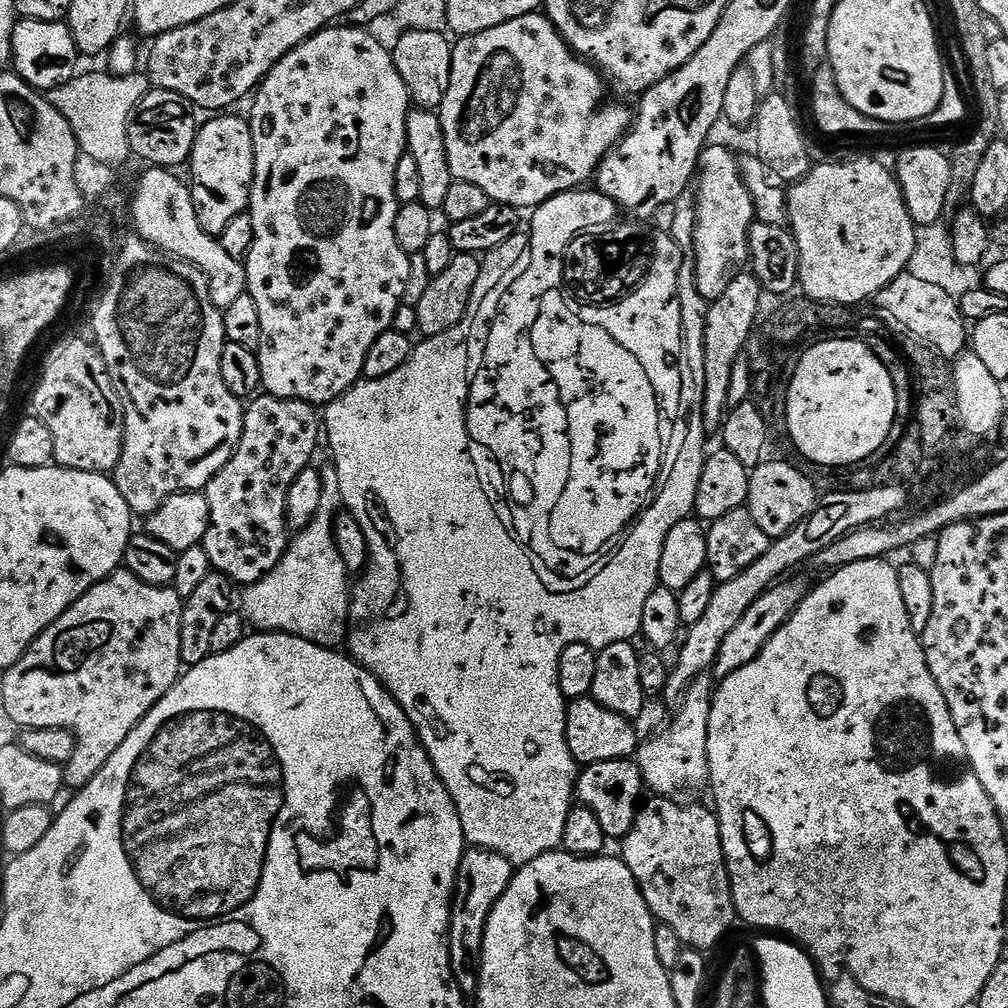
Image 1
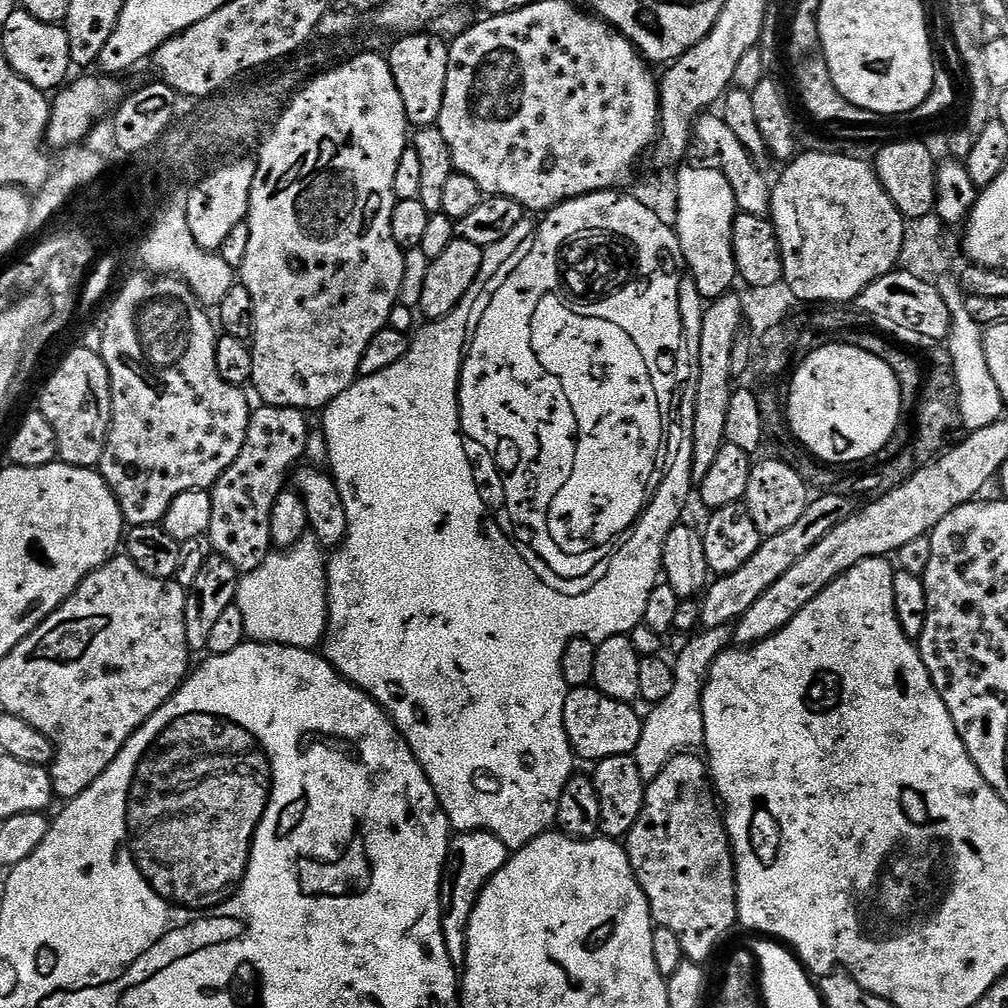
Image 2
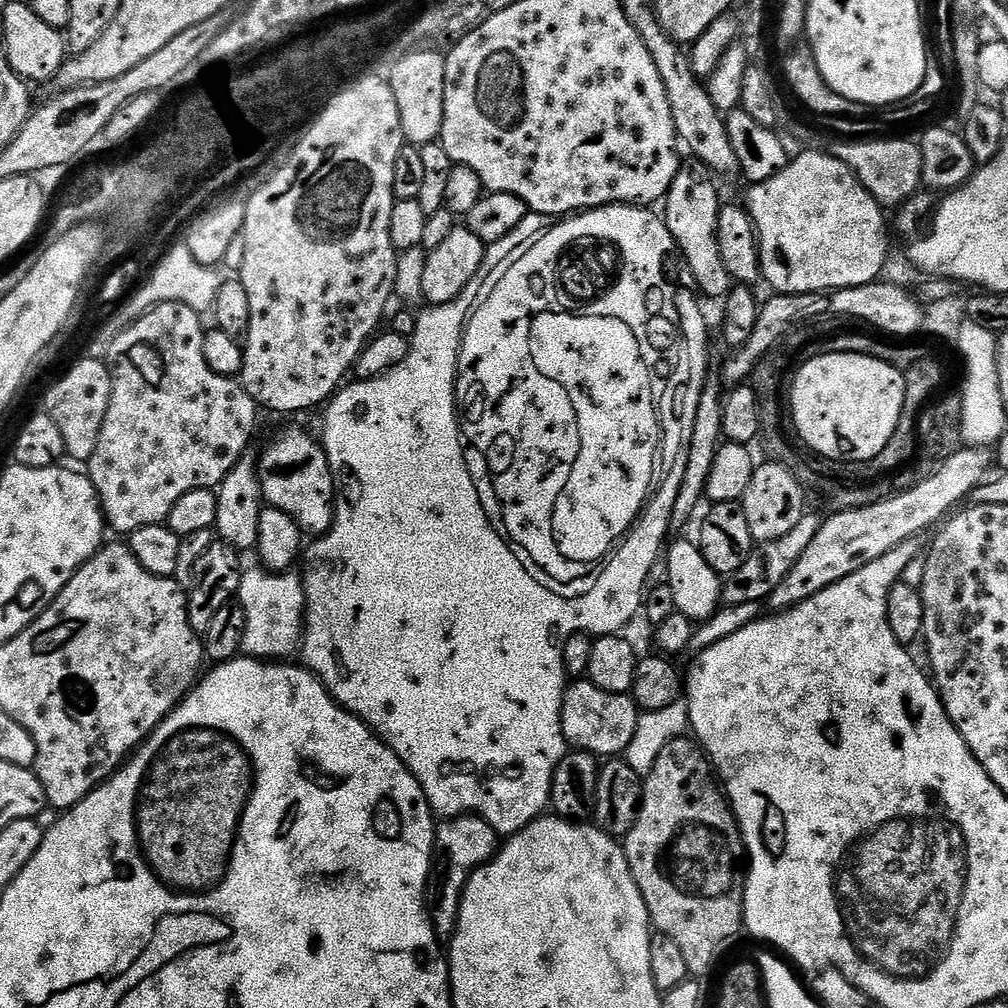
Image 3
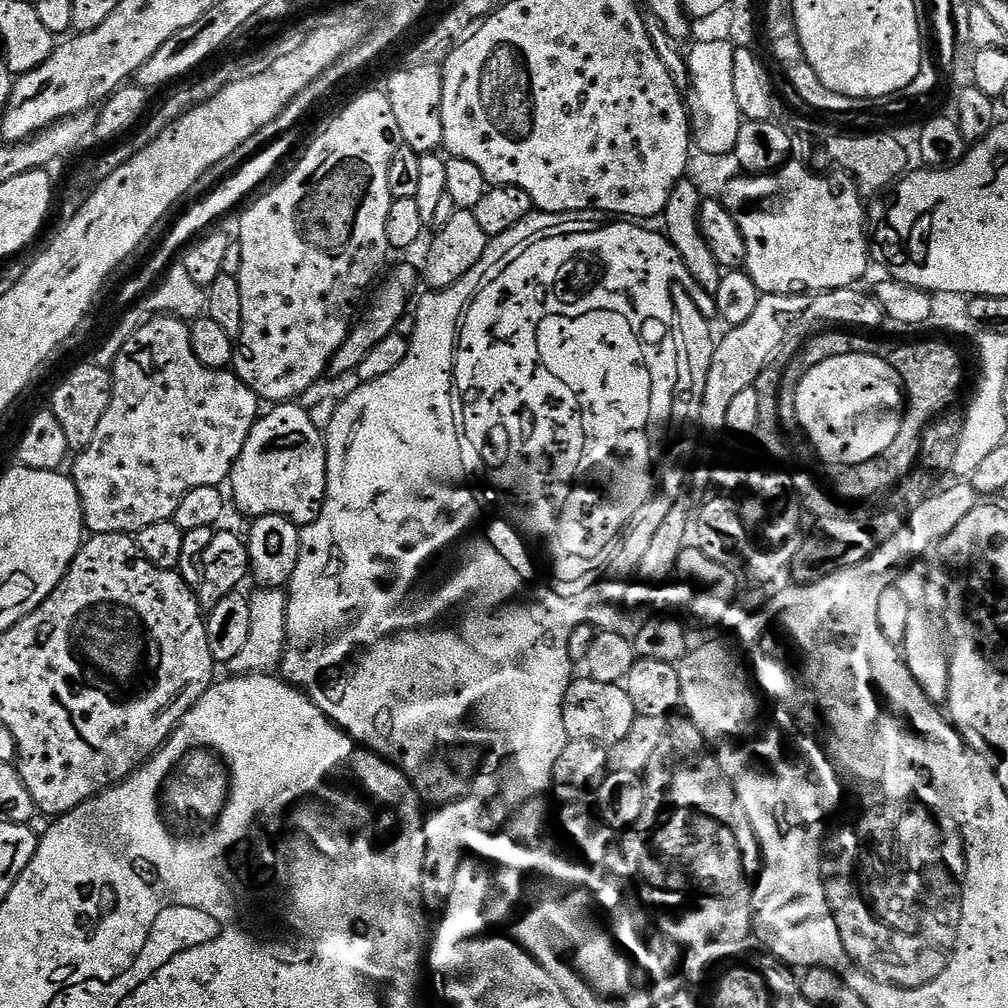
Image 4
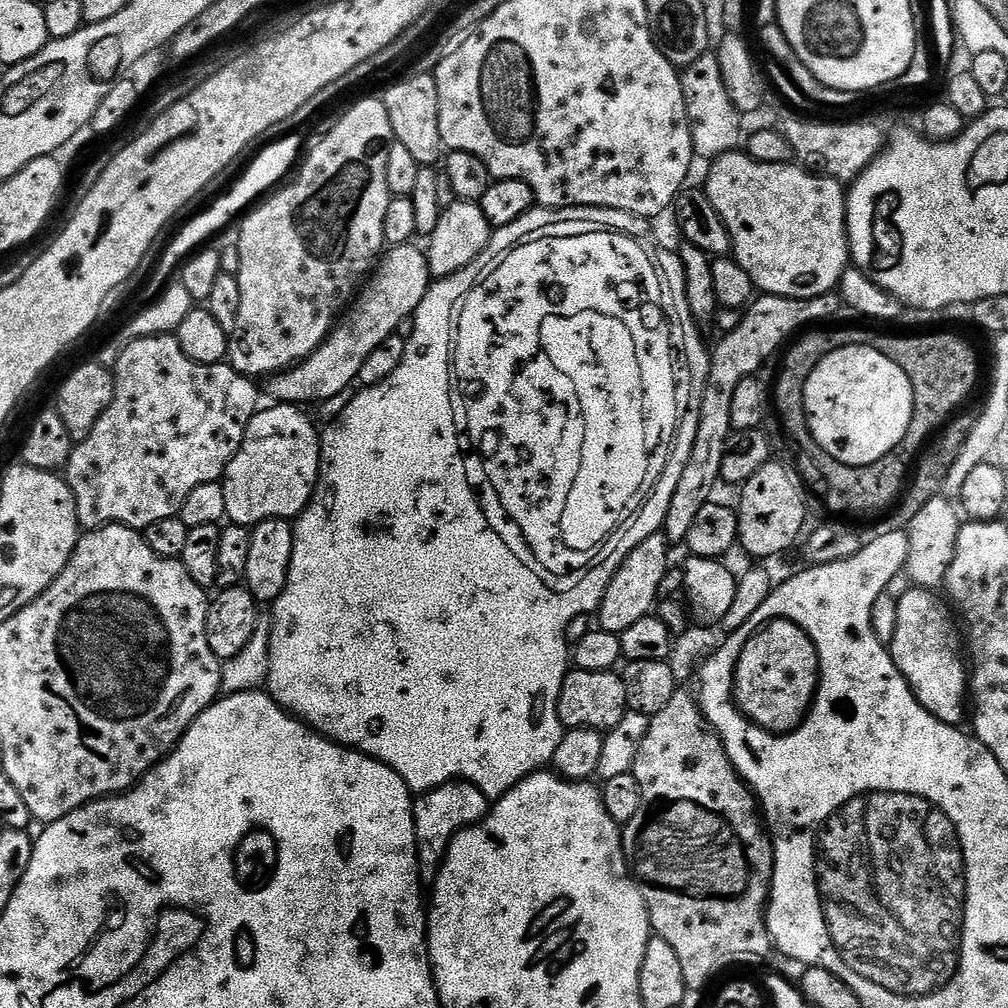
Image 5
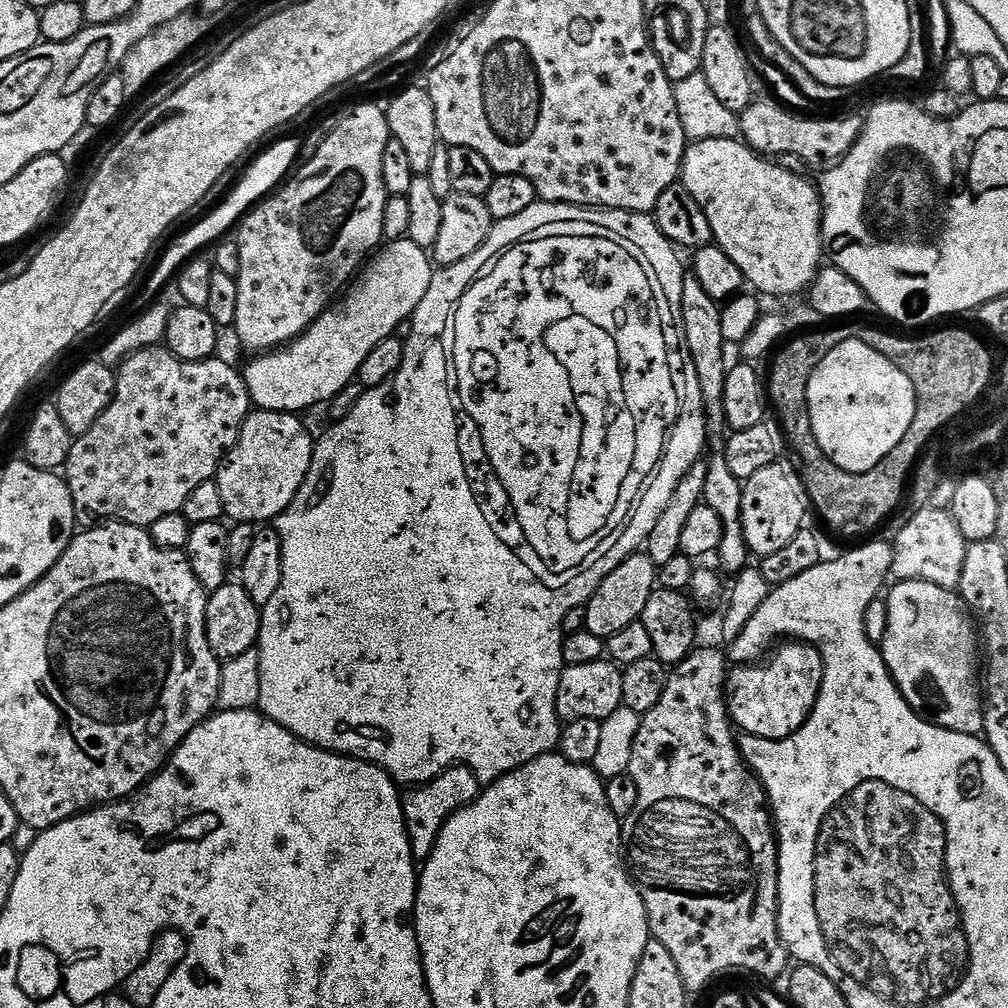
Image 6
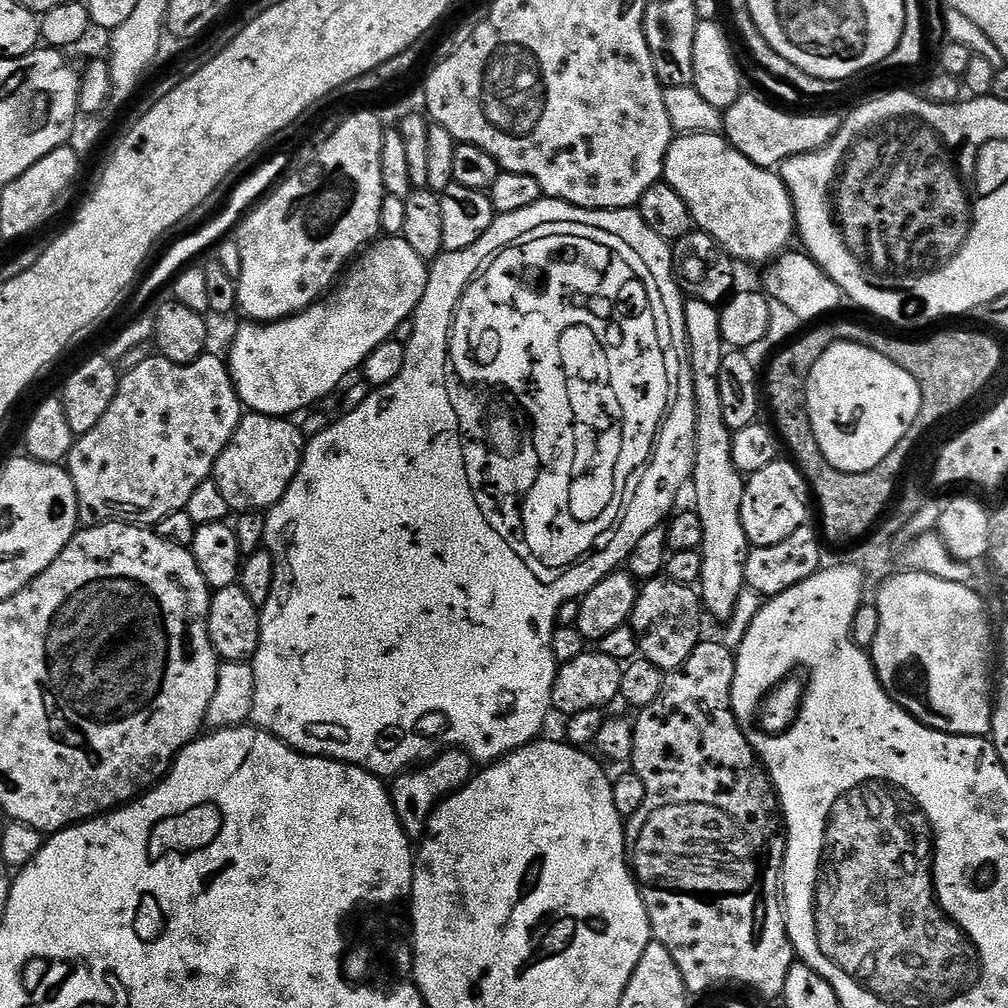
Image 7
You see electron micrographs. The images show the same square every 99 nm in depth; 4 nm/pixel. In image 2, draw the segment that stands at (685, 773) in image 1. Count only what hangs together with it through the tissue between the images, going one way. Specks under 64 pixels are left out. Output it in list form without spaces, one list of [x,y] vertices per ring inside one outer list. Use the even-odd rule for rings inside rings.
[[[733,625],[714,626],[697,631],[692,640],[672,664],[674,670],[674,690],[662,702],[651,705],[649,716],[643,717],[642,738],[638,738],[635,758],[638,762],[638,774],[642,774],[645,782],[658,778],[662,774],[662,766],[670,762],[670,758],[680,753],[699,749],[704,743],[704,715],[702,714],[702,698],[704,683],[708,680],[708,672],[712,664],[723,652],[729,651],[734,640]]]

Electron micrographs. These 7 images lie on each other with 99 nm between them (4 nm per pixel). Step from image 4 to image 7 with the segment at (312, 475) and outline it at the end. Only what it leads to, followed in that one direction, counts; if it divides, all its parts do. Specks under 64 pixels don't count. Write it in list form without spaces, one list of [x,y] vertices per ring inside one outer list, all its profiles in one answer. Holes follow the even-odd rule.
[[[248,414],[241,419],[226,450],[222,450],[218,462],[212,467],[211,475],[233,513],[263,513],[275,506],[286,494],[290,482],[294,482],[304,461],[306,436],[292,422],[288,418],[259,414]]]

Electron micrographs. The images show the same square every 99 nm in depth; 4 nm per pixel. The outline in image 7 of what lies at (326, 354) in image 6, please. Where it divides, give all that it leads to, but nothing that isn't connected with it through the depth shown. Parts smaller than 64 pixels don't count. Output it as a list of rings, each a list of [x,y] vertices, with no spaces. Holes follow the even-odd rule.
[[[403,235],[384,236],[365,247],[359,259],[347,269],[348,277],[346,272],[327,295],[304,312],[284,320],[273,320],[271,324],[241,323],[232,340],[232,349],[226,355],[241,405],[261,416],[288,418],[293,415],[291,412],[300,412],[318,403],[323,396],[330,395],[355,368],[357,371],[363,365],[375,348],[393,339],[398,325],[415,313],[422,302],[422,294],[426,294],[428,270],[429,265],[414,254],[410,242],[406,242]]]

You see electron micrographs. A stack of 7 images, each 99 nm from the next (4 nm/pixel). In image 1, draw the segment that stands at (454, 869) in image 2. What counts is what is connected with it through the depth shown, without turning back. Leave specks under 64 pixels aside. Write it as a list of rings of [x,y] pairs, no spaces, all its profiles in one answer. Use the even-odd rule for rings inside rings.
[[[469,847],[458,866],[456,888],[452,892],[452,913],[448,927],[448,953],[452,963],[453,981],[461,992],[472,994],[480,980],[480,950],[490,910],[510,886],[514,866],[502,854],[494,854],[485,848]]]

